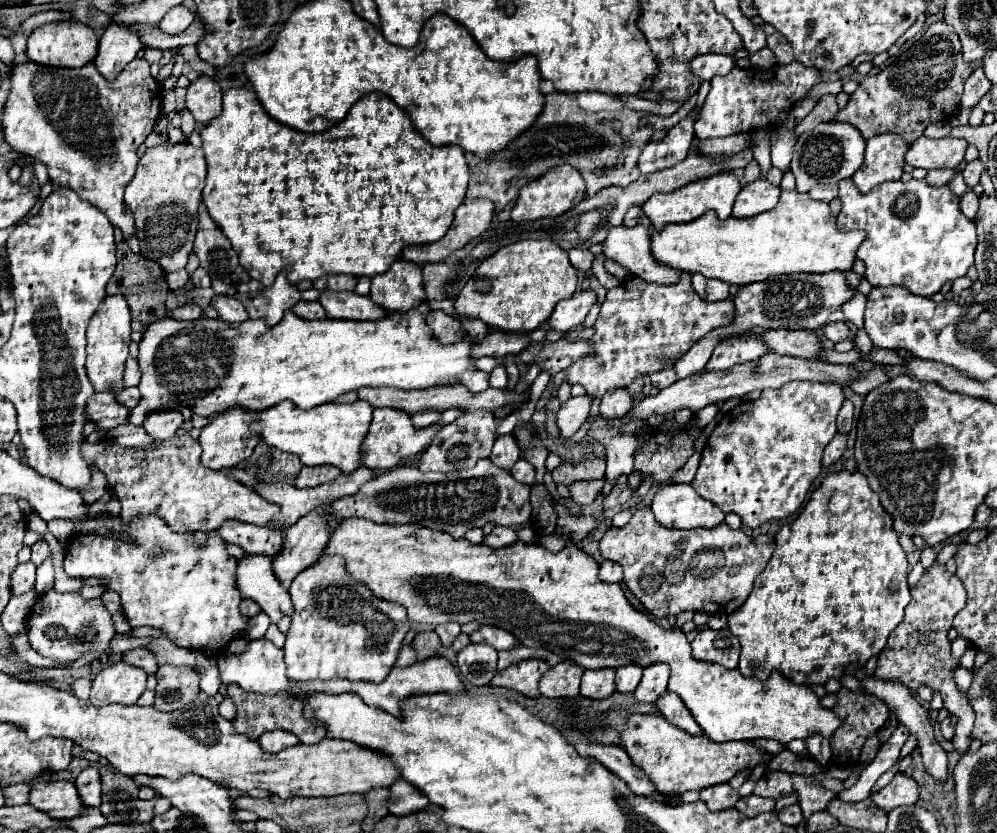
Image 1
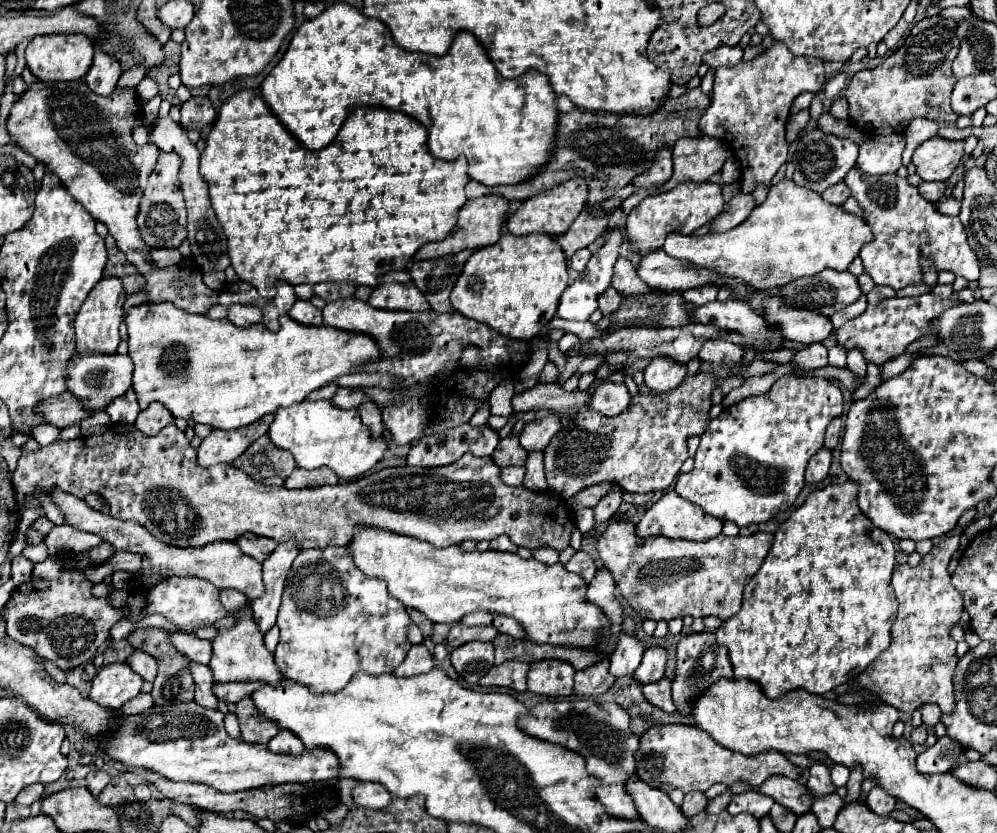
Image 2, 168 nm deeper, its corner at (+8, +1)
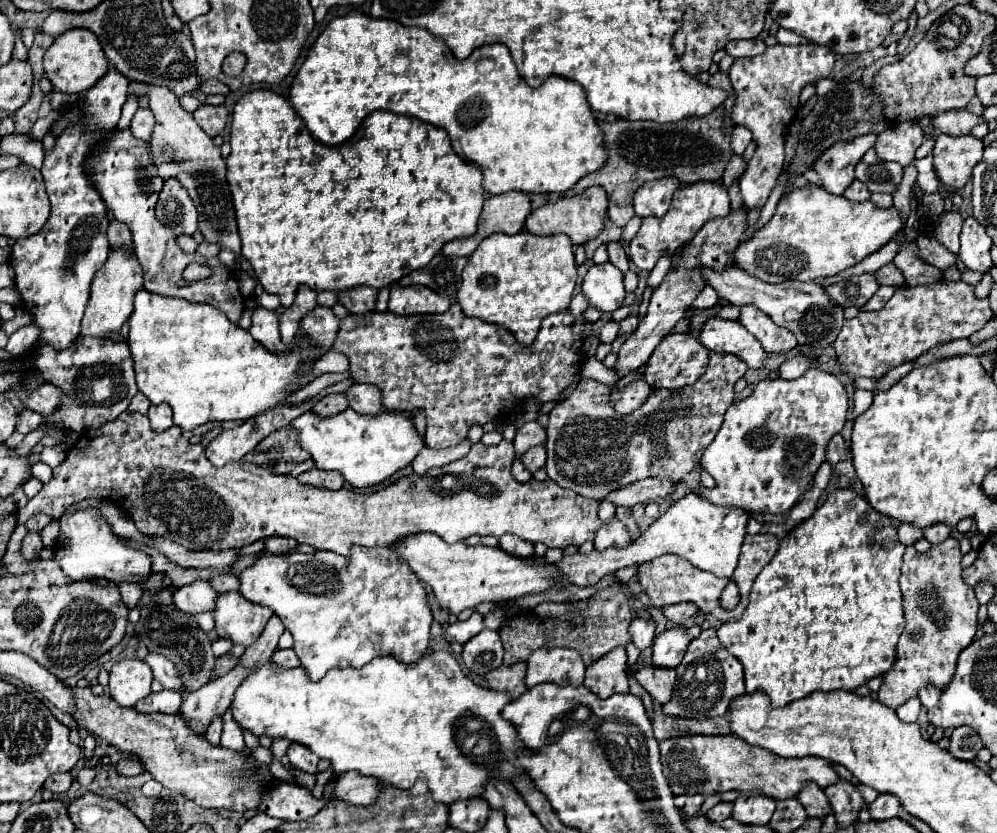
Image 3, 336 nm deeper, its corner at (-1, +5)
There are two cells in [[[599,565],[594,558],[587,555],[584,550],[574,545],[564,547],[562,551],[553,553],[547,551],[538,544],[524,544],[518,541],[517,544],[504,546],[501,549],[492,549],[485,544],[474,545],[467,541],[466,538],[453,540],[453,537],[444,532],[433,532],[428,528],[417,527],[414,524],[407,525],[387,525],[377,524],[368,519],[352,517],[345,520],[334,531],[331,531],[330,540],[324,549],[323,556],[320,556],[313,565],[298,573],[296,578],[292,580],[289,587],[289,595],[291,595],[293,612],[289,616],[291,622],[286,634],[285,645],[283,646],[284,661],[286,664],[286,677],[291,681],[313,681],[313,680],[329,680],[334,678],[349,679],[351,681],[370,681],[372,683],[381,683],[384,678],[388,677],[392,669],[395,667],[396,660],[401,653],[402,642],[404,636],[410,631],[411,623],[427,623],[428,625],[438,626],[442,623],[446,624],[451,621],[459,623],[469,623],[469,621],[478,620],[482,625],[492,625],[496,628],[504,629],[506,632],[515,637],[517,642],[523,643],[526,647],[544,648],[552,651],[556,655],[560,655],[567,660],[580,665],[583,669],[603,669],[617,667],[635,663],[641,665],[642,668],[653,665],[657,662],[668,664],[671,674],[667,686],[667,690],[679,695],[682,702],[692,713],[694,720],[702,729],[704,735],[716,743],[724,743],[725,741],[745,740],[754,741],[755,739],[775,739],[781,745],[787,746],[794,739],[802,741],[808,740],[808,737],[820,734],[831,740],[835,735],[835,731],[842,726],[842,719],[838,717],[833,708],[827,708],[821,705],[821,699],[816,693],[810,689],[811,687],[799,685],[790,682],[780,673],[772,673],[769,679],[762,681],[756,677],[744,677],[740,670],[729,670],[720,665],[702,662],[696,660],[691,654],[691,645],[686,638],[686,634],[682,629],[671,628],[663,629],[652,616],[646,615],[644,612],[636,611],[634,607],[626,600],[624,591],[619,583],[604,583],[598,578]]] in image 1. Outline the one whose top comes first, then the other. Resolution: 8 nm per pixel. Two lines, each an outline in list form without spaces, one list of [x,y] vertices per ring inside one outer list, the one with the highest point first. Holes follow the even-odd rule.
[[[352,517],[339,525],[339,528],[331,531],[330,540],[328,540],[323,554],[340,555],[344,557],[346,569],[351,577],[364,582],[372,591],[372,594],[375,594],[375,597],[384,599],[384,601],[391,601],[391,603],[399,603],[404,606],[408,620],[410,620],[411,623],[427,623],[428,625],[438,626],[442,623],[446,624],[455,621],[455,623],[462,625],[463,623],[469,623],[469,621],[478,620],[482,625],[492,625],[496,628],[506,630],[506,632],[509,632],[515,637],[517,642],[523,643],[526,647],[548,649],[552,651],[552,653],[560,655],[561,657],[580,665],[584,670],[603,668],[611,668],[615,670],[617,667],[632,663],[635,663],[635,665],[641,665],[642,668],[646,668],[648,665],[653,665],[657,662],[668,664],[671,674],[667,690],[676,693],[682,698],[682,702],[685,703],[686,707],[690,710],[690,713],[692,713],[694,720],[702,729],[703,734],[716,743],[735,740],[754,741],[755,739],[775,739],[776,741],[779,741],[781,745],[787,746],[788,743],[794,739],[805,741],[808,740],[808,737],[815,736],[816,734],[820,734],[820,736],[824,736],[826,739],[831,740],[832,736],[835,735],[835,731],[842,726],[842,719],[838,717],[836,712],[833,712],[833,708],[827,708],[821,705],[821,699],[819,699],[816,693],[810,689],[811,687],[792,683],[786,679],[786,677],[783,677],[782,674],[777,672],[772,673],[770,678],[766,681],[762,681],[756,677],[744,677],[738,669],[729,670],[720,665],[698,661],[696,658],[693,658],[691,654],[691,645],[682,629],[676,627],[671,628],[670,630],[663,629],[652,616],[646,615],[641,611],[636,611],[636,609],[634,609],[634,607],[626,600],[627,598],[620,587],[621,585],[619,585],[619,583],[604,583],[600,581],[600,578],[598,578],[598,563],[594,561],[594,558],[587,555],[584,550],[574,545],[564,547],[562,551],[553,553],[547,551],[544,547],[540,547],[538,544],[524,544],[523,541],[519,540],[517,544],[504,546],[504,548],[501,549],[492,549],[492,547],[488,547],[488,545],[485,544],[474,545],[468,542],[466,538],[453,540],[453,537],[449,536],[448,533],[433,532],[431,529],[417,527],[414,524],[377,524],[368,519]]]
[[[323,554],[317,559],[313,565],[308,566],[307,569],[298,573],[296,578],[292,580],[289,587],[289,595],[291,595],[293,612],[289,616],[291,622],[286,634],[285,645],[283,646],[284,661],[286,664],[286,677],[291,681],[313,681],[313,680],[329,680],[334,678],[349,679],[351,681],[370,681],[372,683],[381,683],[384,678],[388,677],[392,669],[395,667],[396,660],[401,653],[402,642],[404,636],[410,631],[411,622],[408,620],[407,612],[404,606],[399,603],[391,603],[391,601],[384,601],[379,597],[375,597],[367,585],[349,575],[346,569],[344,557],[340,555]]]

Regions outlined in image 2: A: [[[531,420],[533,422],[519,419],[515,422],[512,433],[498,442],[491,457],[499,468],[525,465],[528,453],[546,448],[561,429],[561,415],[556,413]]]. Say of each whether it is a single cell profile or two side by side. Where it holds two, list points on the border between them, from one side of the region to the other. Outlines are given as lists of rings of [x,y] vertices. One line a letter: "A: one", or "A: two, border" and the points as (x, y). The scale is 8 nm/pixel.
A: two, border (525, 422), (519, 433), (518, 440), (528, 452)

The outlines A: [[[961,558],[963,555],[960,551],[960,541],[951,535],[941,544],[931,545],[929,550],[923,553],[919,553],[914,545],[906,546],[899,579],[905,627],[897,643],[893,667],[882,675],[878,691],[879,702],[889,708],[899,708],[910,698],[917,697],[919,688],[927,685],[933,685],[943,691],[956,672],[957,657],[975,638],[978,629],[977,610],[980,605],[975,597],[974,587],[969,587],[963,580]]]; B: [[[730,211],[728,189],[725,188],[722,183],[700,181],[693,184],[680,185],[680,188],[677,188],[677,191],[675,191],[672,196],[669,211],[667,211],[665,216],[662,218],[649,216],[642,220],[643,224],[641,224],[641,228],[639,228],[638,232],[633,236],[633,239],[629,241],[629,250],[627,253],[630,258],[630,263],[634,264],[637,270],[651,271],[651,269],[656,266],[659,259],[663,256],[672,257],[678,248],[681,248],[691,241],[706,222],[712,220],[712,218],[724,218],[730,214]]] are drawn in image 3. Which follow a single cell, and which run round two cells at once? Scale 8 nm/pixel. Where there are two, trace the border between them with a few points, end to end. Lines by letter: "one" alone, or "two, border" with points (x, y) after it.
A: one
B: one

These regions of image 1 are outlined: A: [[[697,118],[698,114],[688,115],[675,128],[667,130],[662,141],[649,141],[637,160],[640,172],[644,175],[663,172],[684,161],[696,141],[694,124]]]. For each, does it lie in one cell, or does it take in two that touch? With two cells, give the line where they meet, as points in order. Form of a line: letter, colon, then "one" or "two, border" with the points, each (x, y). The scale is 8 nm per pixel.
A: one

